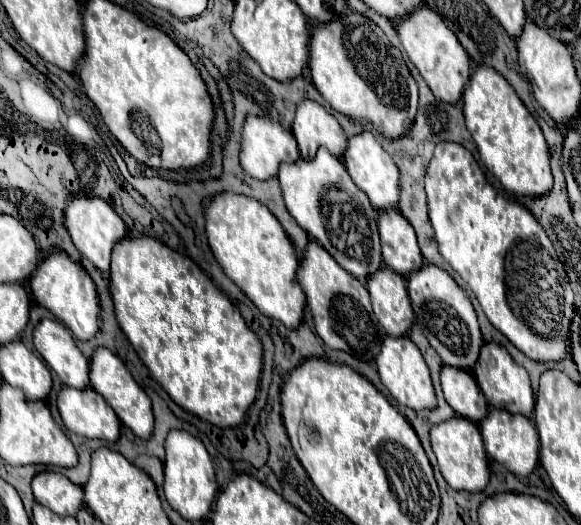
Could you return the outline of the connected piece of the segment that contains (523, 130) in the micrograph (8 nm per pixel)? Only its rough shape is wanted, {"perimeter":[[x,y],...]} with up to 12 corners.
{"perimeter":[[477,67],[463,115],[505,191],[549,193],[545,137],[505,77]]}

